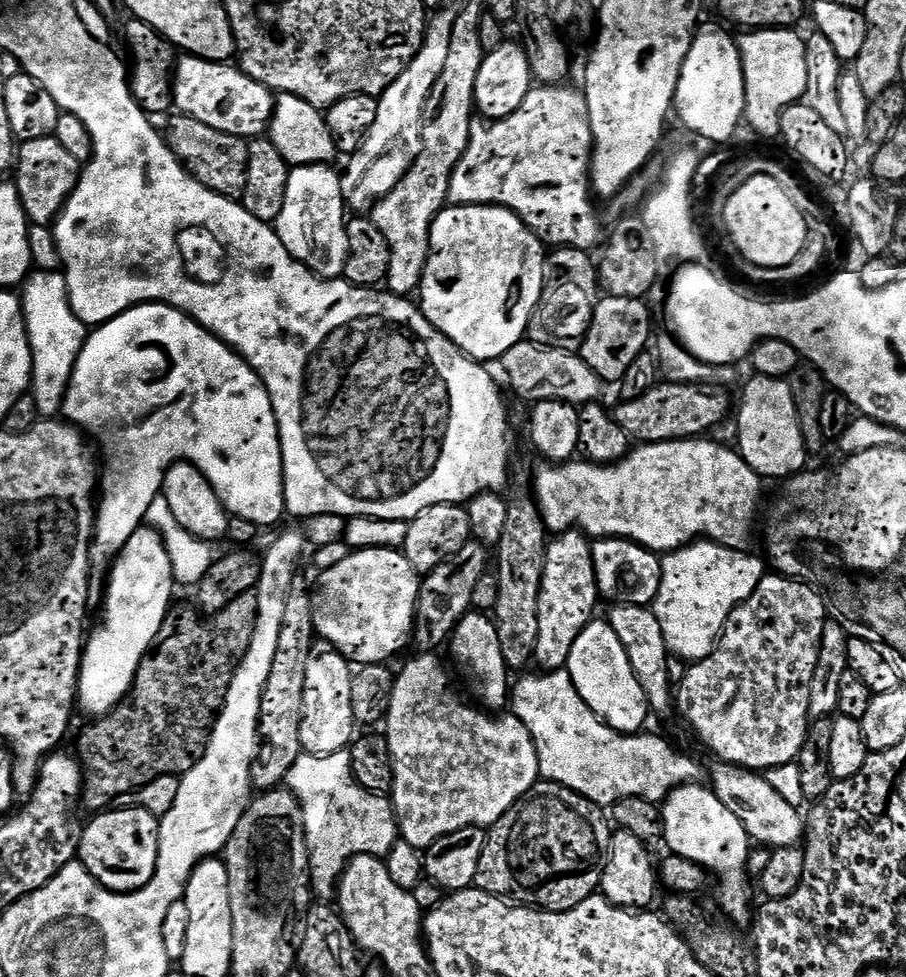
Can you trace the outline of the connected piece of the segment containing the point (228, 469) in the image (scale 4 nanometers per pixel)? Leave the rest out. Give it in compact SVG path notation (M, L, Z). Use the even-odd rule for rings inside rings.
M155 302L150 304L140 304L136 307L136 309L123 312L119 318L111 320L110 322L106 322L104 325L97 327L94 334L89 335L84 349L82 350L82 354L80 355L80 360L76 363L74 370L72 371L72 382L68 385L68 389L64 395L64 406L62 412L65 417L72 416L68 418L70 418L73 425L79 426L85 433L87 433L89 437L91 437L93 441L96 439L97 442L100 443L102 447L104 447L104 464L102 460L102 495L99 497L98 507L96 510L96 530L92 538L92 555L90 557L93 569L111 569L114 557L117 556L122 551L122 549L124 549L126 542L128 541L128 536L130 534L134 534L137 528L141 527L141 525L145 523L145 512L150 506L152 498L154 496L161 495L164 475L168 473L168 468L172 464L178 464L181 462L192 464L195 468L197 468L197 470L199 470L199 472L201 472L203 476L206 477L206 479L210 481L213 488L215 488L216 493L218 494L218 498L222 501L222 503L224 503L224 508L228 513L237 516L238 518L250 518L250 522L254 522L262 530L268 530L268 527L270 527L271 524L278 523L280 520L280 512L282 516L282 465L280 463L280 431L278 430L278 426L274 422L274 417L272 415L270 394L264 391L264 383L262 383L262 381L256 377L256 372L252 368L249 368L247 362L245 362L244 359L242 359L242 357L237 354L237 352L232 351L232 349L229 348L227 344L222 343L217 336L209 334L206 329L200 326L197 320L186 318L183 312L176 311L176 309L172 308L168 304L157 304Z

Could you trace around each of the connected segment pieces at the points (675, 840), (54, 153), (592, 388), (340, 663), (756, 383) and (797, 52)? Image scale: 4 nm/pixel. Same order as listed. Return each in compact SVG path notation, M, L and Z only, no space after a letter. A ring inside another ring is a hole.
M700 782L684 784L672 791L668 799L664 801L662 805L664 842L669 853L682 858L690 858L690 862L698 862L703 868L708 869L709 873L714 874L715 879L716 876L720 879L720 908L725 912L723 915L733 925L744 926L744 923L747 920L749 923L750 920L750 912L748 916L748 882L750 882L750 875L747 869L750 837L748 831L742 826L742 822L738 822L738 818L734 818L734 814L730 814L730 810L726 810L726 806L722 806L722 802L716 797L715 791L708 786L703 788L702 785L703 783Z
M55 135L25 140L14 156L14 183L32 224L51 225L78 186L82 165L62 147Z
M525 338L519 340L502 358L504 372L508 375L508 384L521 396L528 400L529 405L543 400L557 400L567 404L590 404L601 399L600 388L602 381L590 366L576 352L567 352L557 348L547 348L541 344L534 344Z
M317 643L306 662L306 686L302 694L302 746L310 756L329 756L345 751L358 725L350 706L350 682L354 668L330 644ZM353 731L353 732L352 732Z
M753 375L738 402L738 442L740 456L762 478L783 481L797 472L805 471L810 455L799 428L797 408L787 379Z
M757 28L739 37L744 71L744 120L760 136L780 135L782 114L808 94L805 37L791 28Z

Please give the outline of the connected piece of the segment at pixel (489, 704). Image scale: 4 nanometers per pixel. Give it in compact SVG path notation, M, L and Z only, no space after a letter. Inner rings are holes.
M469 610L458 622L450 637L452 656L468 683L468 688L481 700L479 703L488 710L500 710L510 700L510 669L506 666L506 658L502 658L502 645L498 643L496 621L491 615Z

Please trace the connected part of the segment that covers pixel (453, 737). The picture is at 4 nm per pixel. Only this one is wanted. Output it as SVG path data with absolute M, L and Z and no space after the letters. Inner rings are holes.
M436 654L416 657L396 672L394 694L386 717L386 739L392 755L390 799L396 811L399 835L410 846L427 850L438 838L463 828L482 828L496 824L514 802L518 802L541 779L538 754L530 730L511 714L489 714L471 708L448 681L448 672Z

